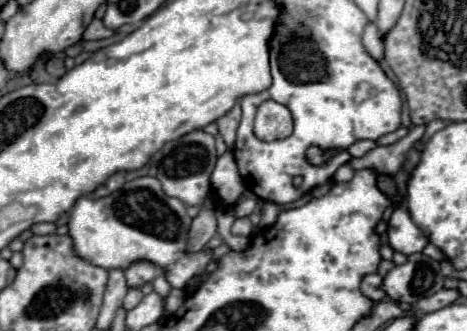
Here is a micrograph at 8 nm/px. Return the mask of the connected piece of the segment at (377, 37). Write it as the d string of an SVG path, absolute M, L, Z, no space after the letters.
M373 22L367 24L365 34L363 34L363 46L365 50L379 62L383 60L383 34L377 30L377 26Z

